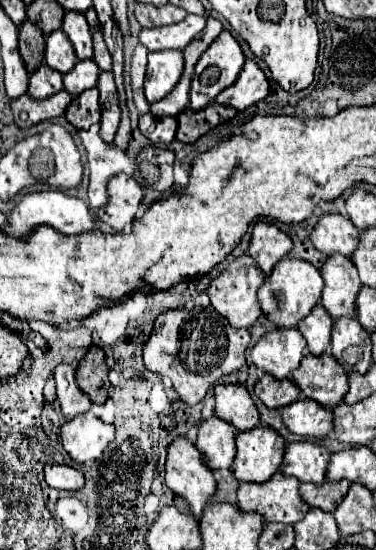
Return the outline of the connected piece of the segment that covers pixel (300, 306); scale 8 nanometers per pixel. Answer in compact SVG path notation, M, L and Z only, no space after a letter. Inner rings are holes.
M284 257L274 271L266 277L264 285L258 289L258 301L264 311L264 315L276 323L278 327L296 327L296 323L306 317L314 305L320 301L324 281L320 277L320 271L302 259L288 259Z

